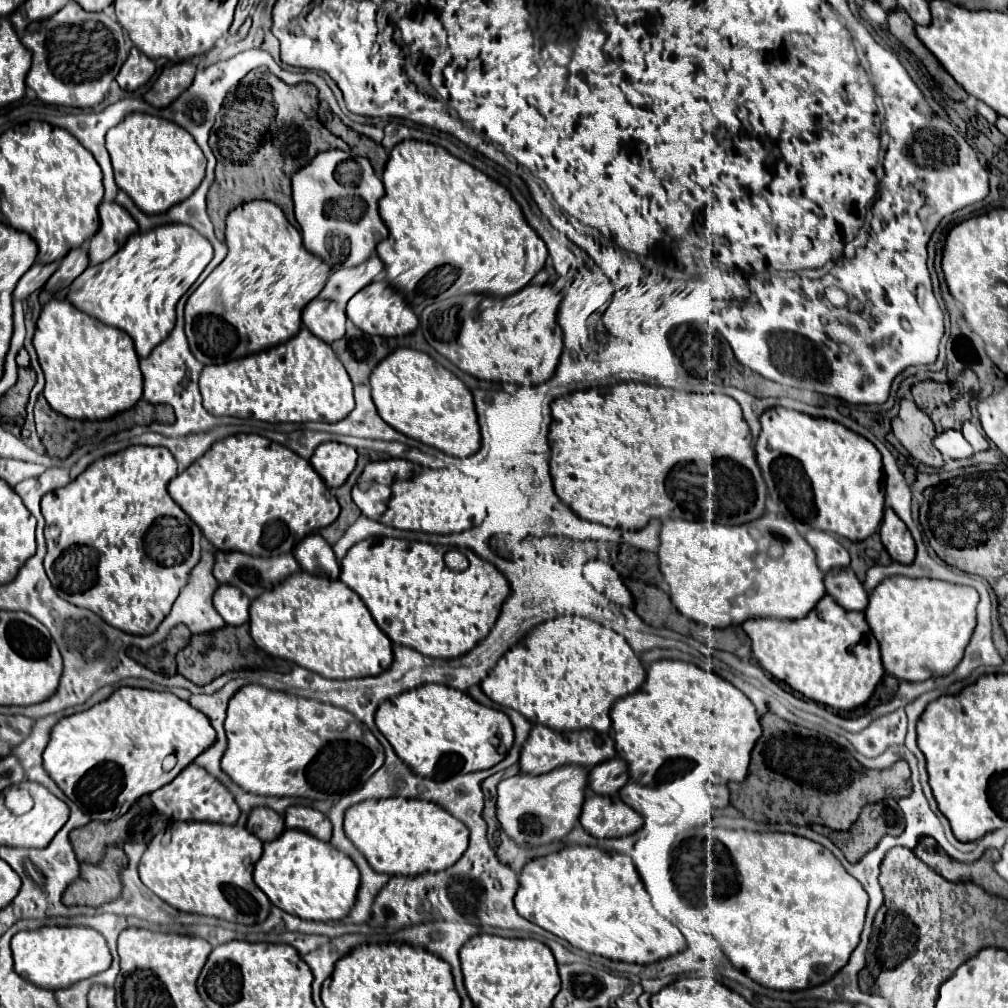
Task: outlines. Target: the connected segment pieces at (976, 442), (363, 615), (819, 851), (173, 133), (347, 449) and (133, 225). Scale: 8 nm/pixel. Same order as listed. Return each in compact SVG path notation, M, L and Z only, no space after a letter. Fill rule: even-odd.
M964 421L964 425L962 425L962 435L964 435L964 439L974 447L974 451L984 451L984 449L988 449L988 441L984 439L984 435L982 435L970 421Z
M294 573L250 603L250 635L272 657L294 661L328 679L378 675L392 663L392 643L378 629L364 601L340 579Z
M702 825L702 827L692 827L692 829L676 835L674 845L670 845L670 847L666 847L666 843L658 841L658 833L646 833L644 837L640 837L636 841L636 845L630 851L630 857L632 857L632 861L640 873L640 879L652 899L652 905L656 909L658 909L660 899L666 901L666 905L670 907L670 913L674 915L674 919L680 925L686 925L686 927L698 929L698 931L706 931L708 935L712 935L718 941L718 945L722 947L724 955L730 959L730 963L738 971L746 973L750 979L754 979L756 983L760 983L764 987L782 989L782 991L798 991L798 989L820 985L820 983L828 981L828 977L832 977L838 969L842 969L848 963L850 953L854 951L854 947L860 941L868 895L864 893L862 885L850 873L846 873L846 869L840 865L840 861L828 849L824 849L820 843L814 843L800 835L780 833L780 831L756 833L756 831L746 831L746 829L724 829L724 827Z
M130 113L124 117L124 123L106 133L106 149L112 157L116 185L148 215L164 213L184 201L204 179L206 157L194 137L174 121L156 115Z
M322 443L310 463L328 487L340 487L356 465L356 449L344 443Z
M102 201L98 213L100 229L90 239L90 265L98 265L100 261L112 257L124 245L124 241L138 231L138 223L118 203Z

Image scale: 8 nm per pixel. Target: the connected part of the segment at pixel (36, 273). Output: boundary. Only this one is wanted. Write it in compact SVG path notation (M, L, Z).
M54 261L54 263L46 263L46 265L34 263L34 265L28 269L28 273L24 273L24 277L18 281L18 285L16 285L16 289L14 289L14 297L20 297L20 301L22 301L22 299L26 299L30 293L34 293L36 289L44 287L44 283L46 283L48 277L56 271L56 267L58 267L56 261Z

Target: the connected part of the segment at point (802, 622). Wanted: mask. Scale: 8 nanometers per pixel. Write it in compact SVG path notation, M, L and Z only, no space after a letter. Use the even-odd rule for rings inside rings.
M824 595L818 605L802 619L748 619L742 629L752 641L752 655L768 673L788 683L804 697L838 711L850 711L858 705L864 705L884 675L879 645L864 621L864 613L848 611L836 605L836 601L832 601L828 595Z

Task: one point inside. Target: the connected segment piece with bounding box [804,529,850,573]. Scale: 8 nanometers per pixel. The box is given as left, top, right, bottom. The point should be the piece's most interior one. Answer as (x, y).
(829, 553)

